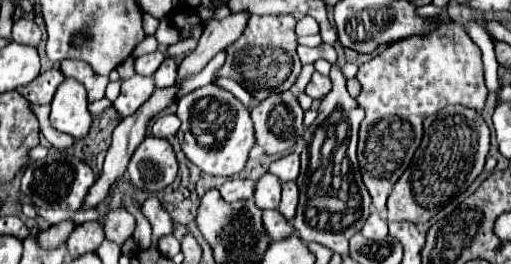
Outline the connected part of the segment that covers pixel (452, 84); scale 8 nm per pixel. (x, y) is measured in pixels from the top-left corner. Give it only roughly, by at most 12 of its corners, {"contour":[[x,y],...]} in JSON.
{"contour":[[462,25],[360,65],[360,173],[384,211],[446,105],[482,111],[482,53]]}

